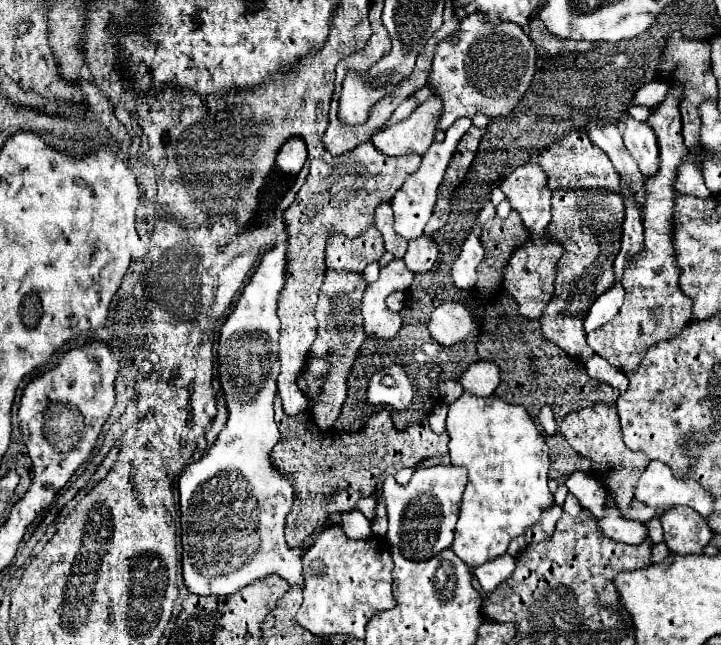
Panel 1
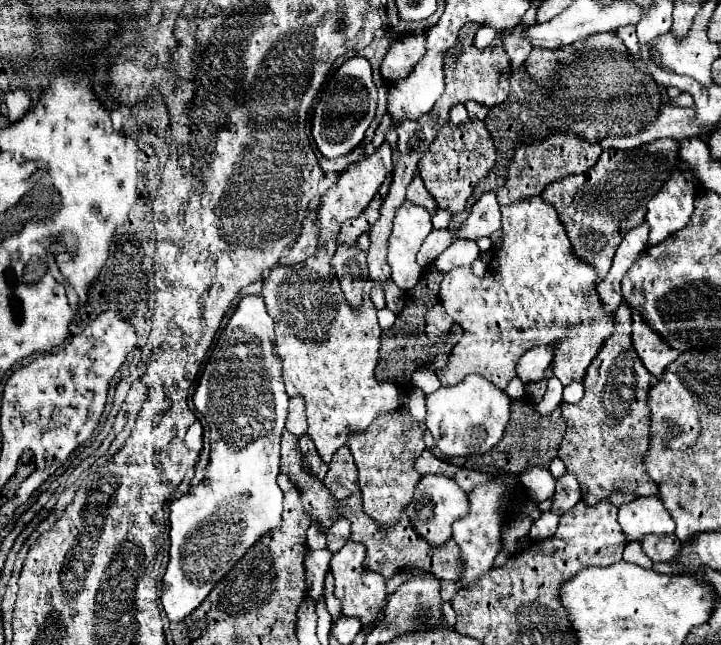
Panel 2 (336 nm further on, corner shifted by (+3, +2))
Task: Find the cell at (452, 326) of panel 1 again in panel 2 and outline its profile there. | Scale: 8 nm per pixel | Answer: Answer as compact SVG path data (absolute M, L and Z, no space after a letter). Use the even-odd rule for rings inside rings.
M541 197L519 199L511 205L501 205L503 215L503 245L495 251L495 259L487 267L485 277L471 273L471 267L455 267L443 275L439 297L445 303L447 315L463 329L461 341L449 353L445 367L437 369L441 385L457 385L465 375L477 373L489 379L495 387L505 389L507 383L515 377L515 365L519 357L537 345L557 343L555 351L555 377L567 385L571 381L583 381L585 369L591 359L597 355L603 341L613 333L613 313L605 313L595 291L595 271L591 265L585 265L571 251L571 243L559 221L559 215L551 203L545 203Z

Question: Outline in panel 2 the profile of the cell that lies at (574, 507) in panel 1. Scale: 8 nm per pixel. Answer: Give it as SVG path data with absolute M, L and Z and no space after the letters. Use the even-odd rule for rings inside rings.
M563 475L557 479L557 487L553 493L553 503L551 503L551 511L557 511L557 515L565 515L569 513L577 503L581 501L581 489L579 483L573 475Z

